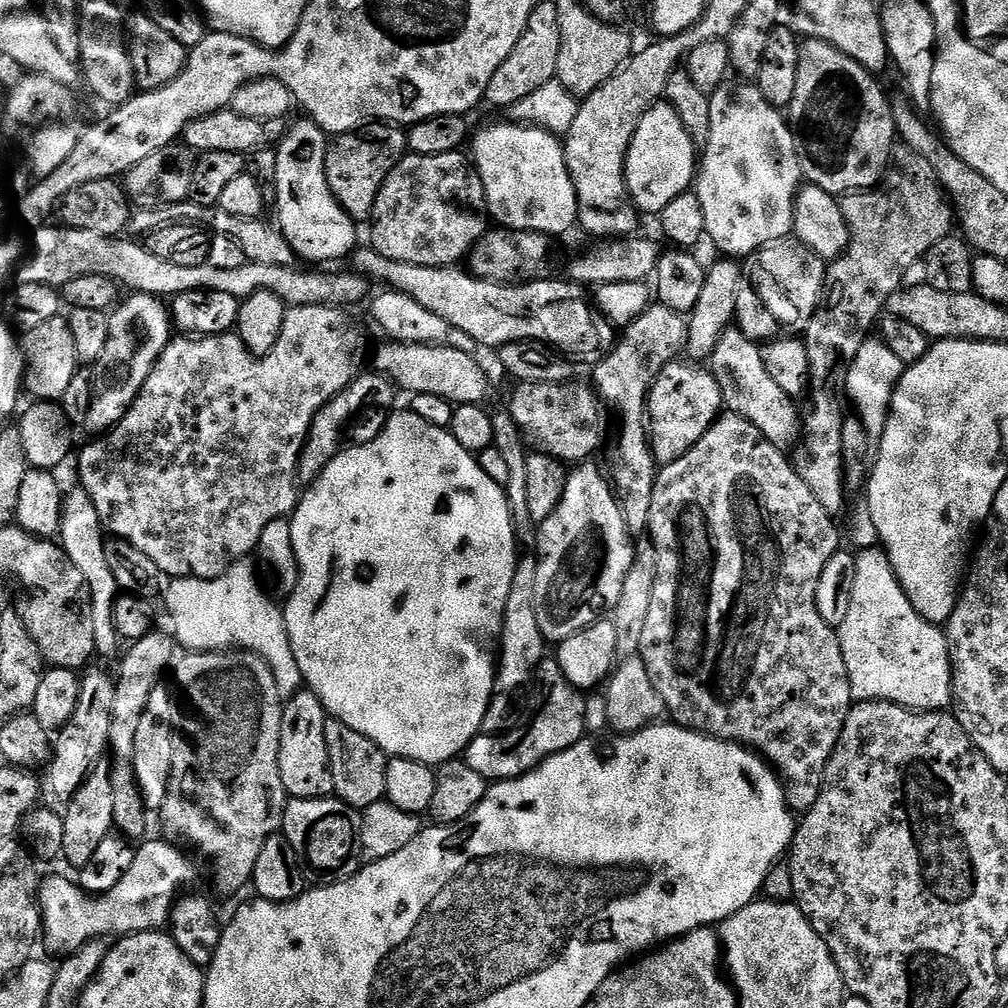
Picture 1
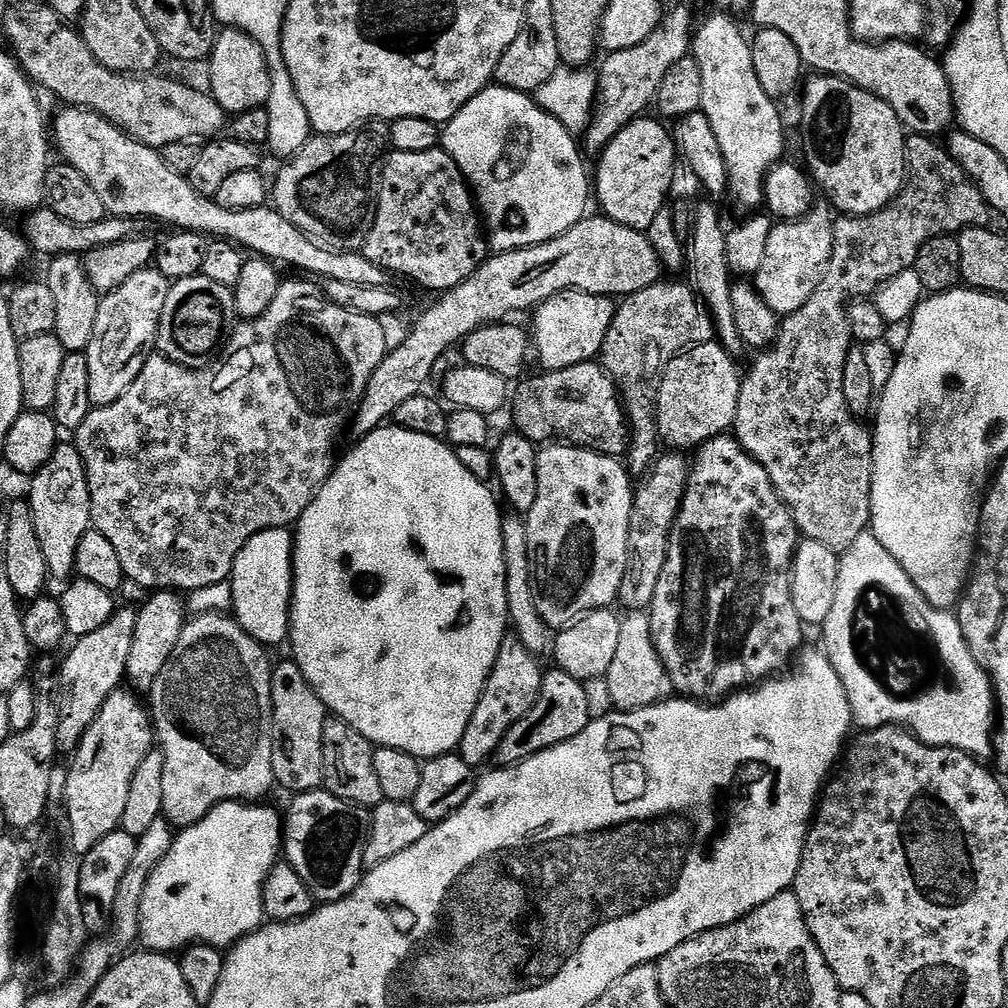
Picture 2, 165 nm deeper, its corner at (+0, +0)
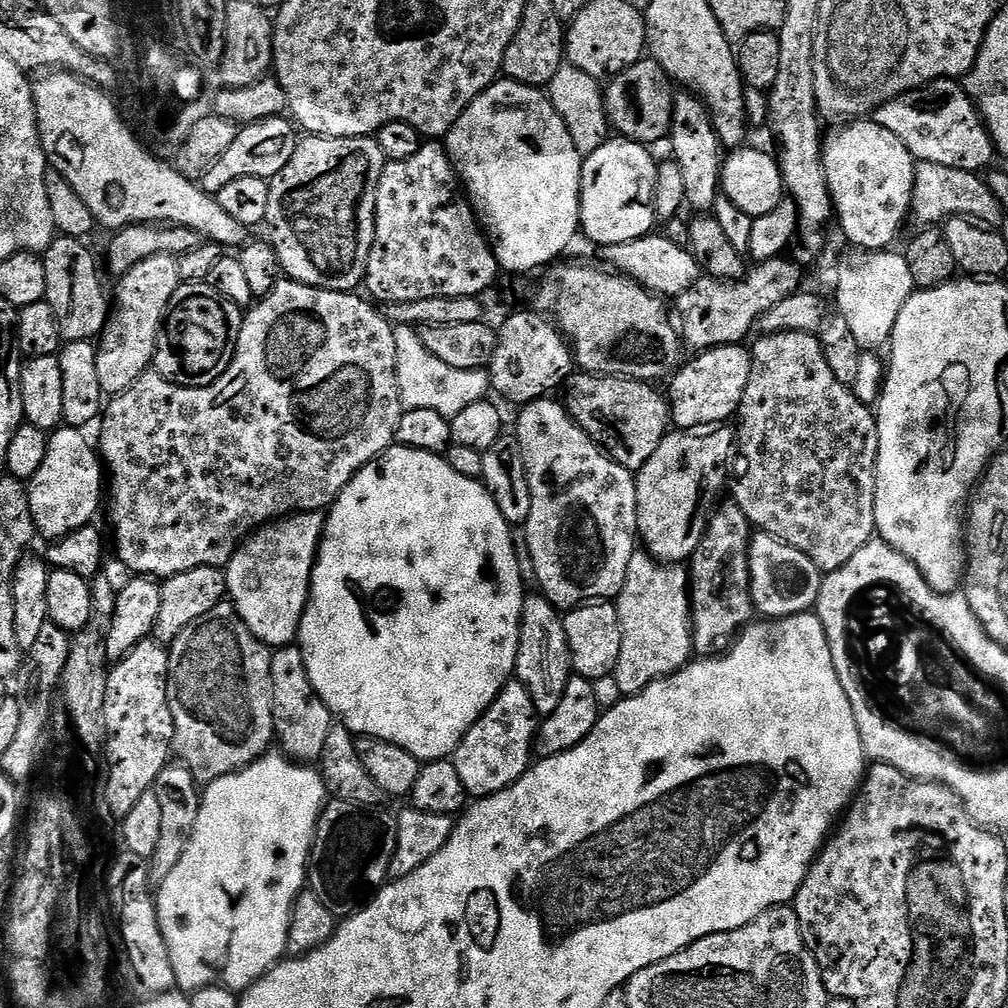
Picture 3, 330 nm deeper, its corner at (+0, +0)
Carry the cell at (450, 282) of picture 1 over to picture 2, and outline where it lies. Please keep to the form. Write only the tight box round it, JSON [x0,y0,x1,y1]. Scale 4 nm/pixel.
[50,106,389,286]

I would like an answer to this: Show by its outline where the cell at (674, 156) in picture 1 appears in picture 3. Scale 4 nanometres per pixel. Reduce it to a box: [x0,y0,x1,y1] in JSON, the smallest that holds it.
[580,135,657,246]

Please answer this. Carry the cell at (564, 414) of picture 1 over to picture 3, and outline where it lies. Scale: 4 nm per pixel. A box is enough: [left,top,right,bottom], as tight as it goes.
[562,371,672,474]

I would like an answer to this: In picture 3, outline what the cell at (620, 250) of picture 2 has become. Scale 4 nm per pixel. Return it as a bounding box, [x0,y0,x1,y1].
[603,234,702,298]

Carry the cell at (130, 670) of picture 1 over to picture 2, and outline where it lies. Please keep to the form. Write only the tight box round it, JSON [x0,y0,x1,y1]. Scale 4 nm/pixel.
[126,591,186,693]

